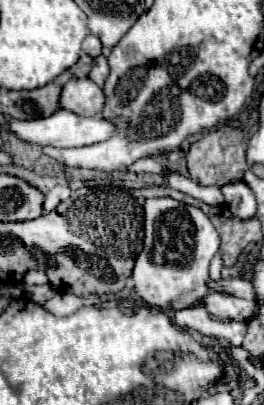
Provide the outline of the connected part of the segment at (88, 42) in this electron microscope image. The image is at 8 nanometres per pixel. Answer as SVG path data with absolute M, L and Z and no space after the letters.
M89 34L85 40L83 40L83 52L89 54L91 58L97 58L101 54L101 40L93 34Z

